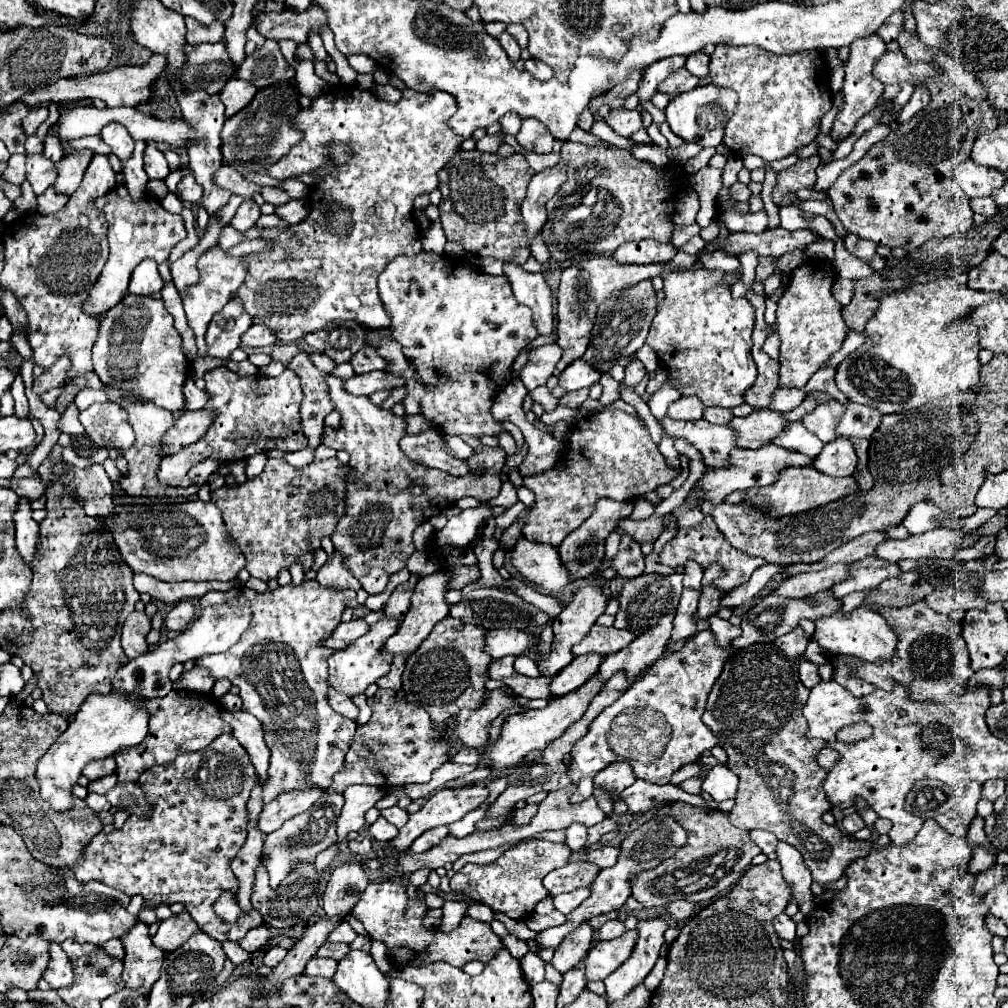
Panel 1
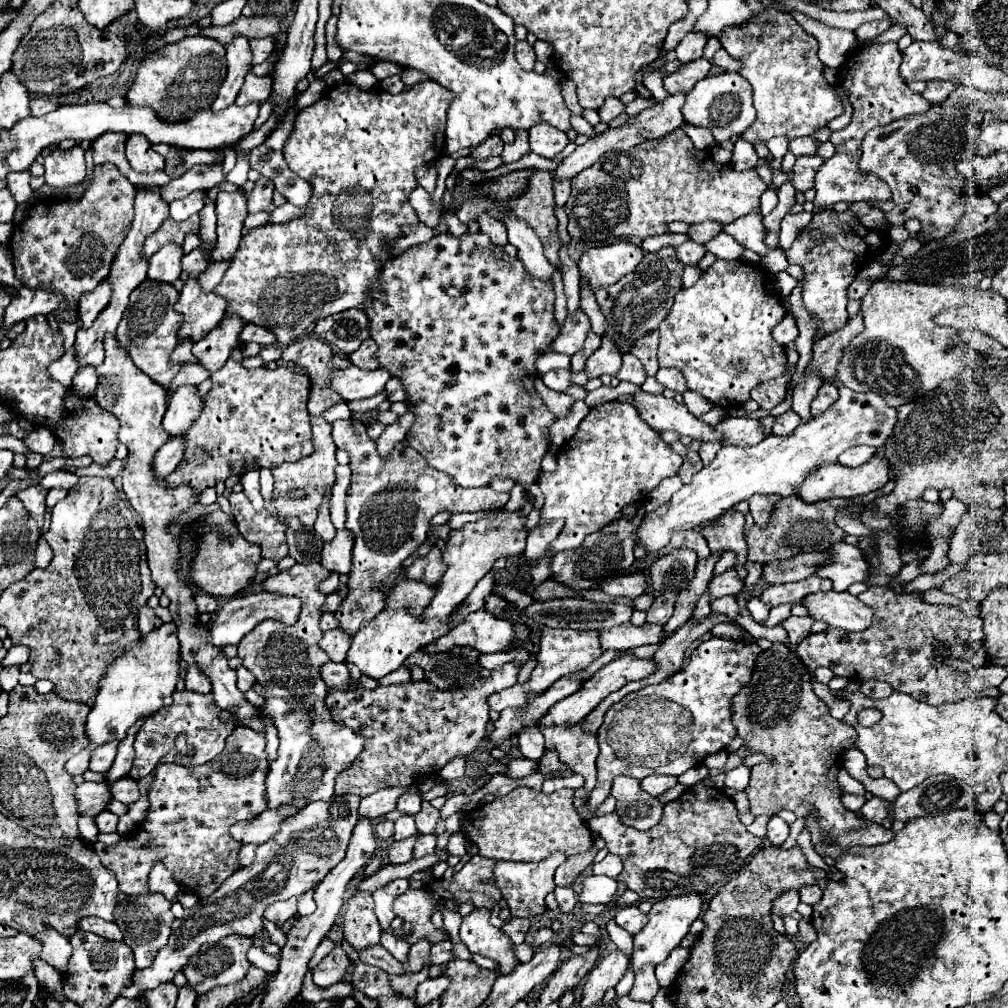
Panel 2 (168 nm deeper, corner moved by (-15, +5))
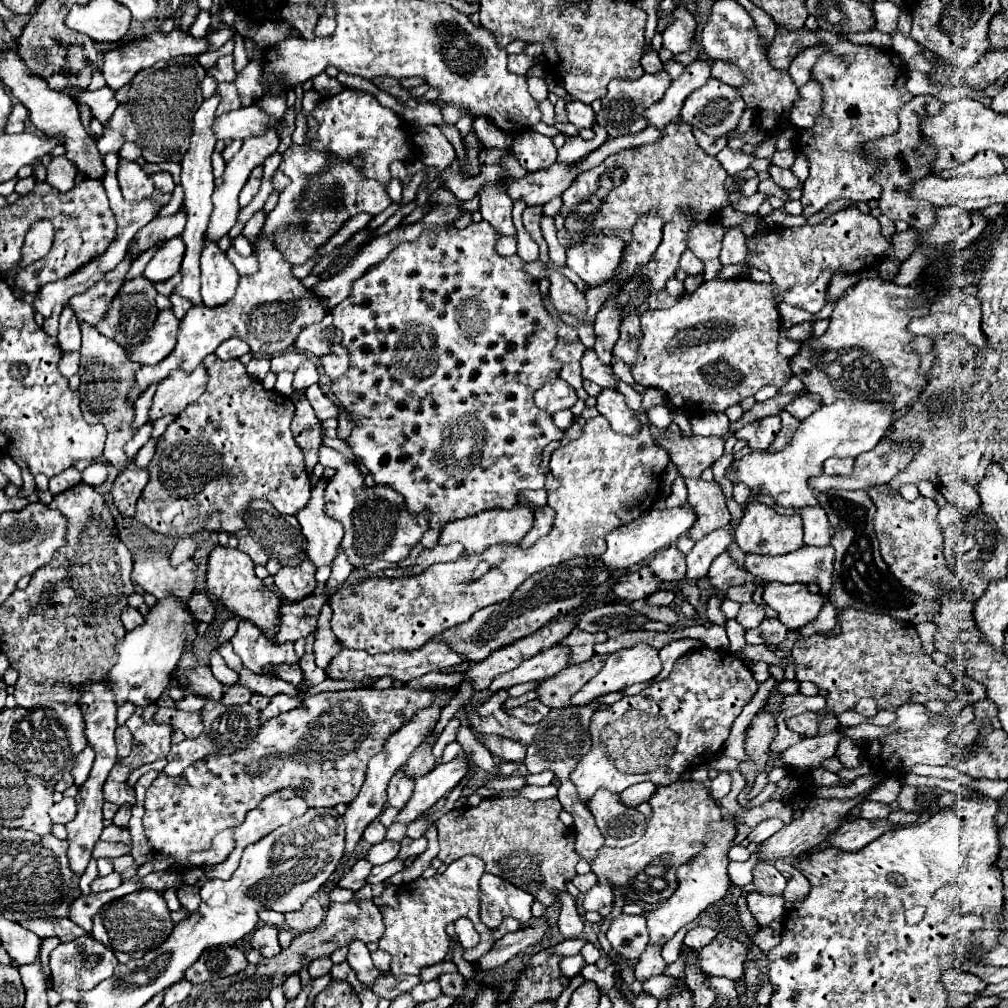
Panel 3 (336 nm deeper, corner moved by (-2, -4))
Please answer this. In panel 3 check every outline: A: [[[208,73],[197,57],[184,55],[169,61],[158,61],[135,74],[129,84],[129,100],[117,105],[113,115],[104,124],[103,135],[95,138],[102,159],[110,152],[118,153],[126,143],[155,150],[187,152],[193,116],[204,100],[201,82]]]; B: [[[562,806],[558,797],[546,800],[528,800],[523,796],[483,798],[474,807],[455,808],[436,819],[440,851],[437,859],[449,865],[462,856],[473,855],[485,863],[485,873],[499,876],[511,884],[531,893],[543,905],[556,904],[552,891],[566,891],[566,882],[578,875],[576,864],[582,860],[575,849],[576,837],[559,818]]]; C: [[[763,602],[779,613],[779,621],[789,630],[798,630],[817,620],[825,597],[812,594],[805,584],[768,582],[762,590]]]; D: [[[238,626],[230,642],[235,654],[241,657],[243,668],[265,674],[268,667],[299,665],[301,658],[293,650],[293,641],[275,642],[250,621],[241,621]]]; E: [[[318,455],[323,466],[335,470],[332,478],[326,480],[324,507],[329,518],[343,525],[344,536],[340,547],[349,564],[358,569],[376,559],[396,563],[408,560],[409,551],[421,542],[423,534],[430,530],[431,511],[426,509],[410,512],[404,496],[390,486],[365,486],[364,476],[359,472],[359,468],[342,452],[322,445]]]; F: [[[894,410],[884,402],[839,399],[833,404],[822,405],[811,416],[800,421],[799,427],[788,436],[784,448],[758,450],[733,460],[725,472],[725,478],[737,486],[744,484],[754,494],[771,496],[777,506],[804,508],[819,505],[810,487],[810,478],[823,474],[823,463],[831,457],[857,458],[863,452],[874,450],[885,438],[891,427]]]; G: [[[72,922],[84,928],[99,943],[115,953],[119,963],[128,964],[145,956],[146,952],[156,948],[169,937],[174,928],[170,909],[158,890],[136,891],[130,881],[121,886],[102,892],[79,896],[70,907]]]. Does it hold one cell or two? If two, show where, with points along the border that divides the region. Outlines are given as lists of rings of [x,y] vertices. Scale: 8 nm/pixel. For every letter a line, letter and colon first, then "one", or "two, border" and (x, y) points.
A: one
B: one
C: one
D: one
E: one
F: one
G: two, border (135, 891), (105, 903), (92, 916), (89, 933)

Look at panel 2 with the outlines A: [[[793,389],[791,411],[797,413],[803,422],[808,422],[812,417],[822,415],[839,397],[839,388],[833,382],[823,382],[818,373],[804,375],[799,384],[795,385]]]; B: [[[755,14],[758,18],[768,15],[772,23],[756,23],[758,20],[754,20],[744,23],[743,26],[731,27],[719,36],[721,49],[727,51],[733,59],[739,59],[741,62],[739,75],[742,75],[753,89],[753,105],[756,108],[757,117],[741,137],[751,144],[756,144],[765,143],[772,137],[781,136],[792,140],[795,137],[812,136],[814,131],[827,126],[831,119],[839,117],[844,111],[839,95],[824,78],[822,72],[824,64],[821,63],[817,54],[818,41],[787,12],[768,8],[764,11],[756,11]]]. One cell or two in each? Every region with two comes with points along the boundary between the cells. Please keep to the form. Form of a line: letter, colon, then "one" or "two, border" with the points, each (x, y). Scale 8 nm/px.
A: two, border (823, 382), (809, 405), (812, 416)
B: one

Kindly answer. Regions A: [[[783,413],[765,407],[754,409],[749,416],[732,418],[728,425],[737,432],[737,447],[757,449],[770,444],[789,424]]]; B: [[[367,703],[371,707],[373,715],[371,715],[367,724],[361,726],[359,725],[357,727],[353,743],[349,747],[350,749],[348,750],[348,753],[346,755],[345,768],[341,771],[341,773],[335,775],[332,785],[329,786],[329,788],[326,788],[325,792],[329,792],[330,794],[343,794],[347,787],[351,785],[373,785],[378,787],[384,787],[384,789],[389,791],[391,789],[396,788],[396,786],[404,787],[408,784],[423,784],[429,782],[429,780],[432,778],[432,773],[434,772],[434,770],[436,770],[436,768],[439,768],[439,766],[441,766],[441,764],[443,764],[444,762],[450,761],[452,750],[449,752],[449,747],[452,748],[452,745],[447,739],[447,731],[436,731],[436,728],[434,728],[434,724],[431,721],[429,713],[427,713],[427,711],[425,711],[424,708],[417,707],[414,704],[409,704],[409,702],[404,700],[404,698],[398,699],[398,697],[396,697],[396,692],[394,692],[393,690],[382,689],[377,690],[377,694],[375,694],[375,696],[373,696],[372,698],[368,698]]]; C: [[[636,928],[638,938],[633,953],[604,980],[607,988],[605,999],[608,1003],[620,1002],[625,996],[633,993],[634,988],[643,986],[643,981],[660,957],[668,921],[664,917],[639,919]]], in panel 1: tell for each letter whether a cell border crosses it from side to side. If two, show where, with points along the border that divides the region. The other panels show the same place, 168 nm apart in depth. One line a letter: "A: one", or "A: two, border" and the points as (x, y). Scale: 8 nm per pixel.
A: one
B: one
C: one

